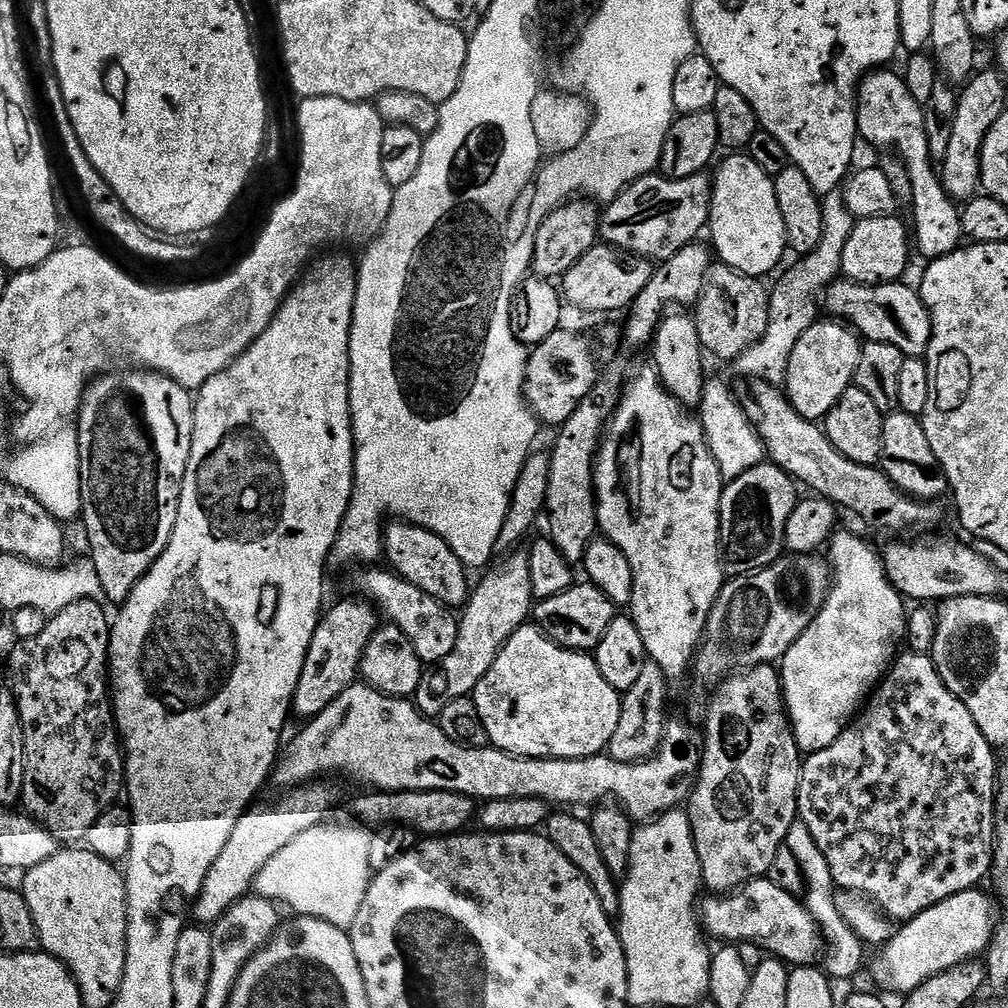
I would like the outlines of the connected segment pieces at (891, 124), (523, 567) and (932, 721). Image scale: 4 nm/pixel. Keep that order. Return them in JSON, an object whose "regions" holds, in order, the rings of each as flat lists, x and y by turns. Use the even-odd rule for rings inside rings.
{"regions":[[[892,70,869,72,861,80,856,93,856,130,863,143,865,140,876,148,884,148,880,150,899,156,906,166,914,186,914,198,910,205,912,218,916,222,914,248,925,256,925,261,931,262,961,247,965,239,962,212,957,201,946,194,941,177,930,158,923,107,914,94,910,94,903,75,899,71,888,71]],[[516,550,503,557,504,564,497,563,483,573,480,585,475,585,458,616,460,629,454,642,454,650,446,654,437,664,425,671,422,682,418,682,418,690,414,703,418,711,429,718,438,718,450,702,458,702,463,696,471,697,475,693,478,682,486,678,490,666,498,658,502,646,517,632,523,624,529,623,534,612,534,597,530,586,530,566,528,554,524,550]],[[908,650,908,653,897,655,893,665,888,669,883,680,865,703,858,718,845,728,844,733,826,750,811,753,803,761,800,769,800,789,798,790,798,816,814,834,818,850,826,854,826,862,832,871,832,880,839,889,856,892,867,897,876,908,896,922,913,920,922,910,930,910,938,902,954,894,971,892,977,887,980,879,992,871,992,855,995,853,995,798,998,783,997,749,978,730,978,722,966,710,961,700,951,692,942,680,931,655,920,650]]]}

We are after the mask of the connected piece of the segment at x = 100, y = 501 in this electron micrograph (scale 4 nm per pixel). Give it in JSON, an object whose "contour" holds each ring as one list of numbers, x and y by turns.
{"contour":[[151,370,106,372,89,383,80,399,74,432,80,455,80,516,92,547,90,561,101,579,104,600,109,605,124,603,133,586,152,569,170,542,178,518,186,462,190,462,193,407,194,396,189,389]]}

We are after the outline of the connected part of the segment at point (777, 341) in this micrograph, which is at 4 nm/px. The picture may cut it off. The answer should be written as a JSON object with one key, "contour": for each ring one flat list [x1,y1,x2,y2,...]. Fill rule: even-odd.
{"contour":[[837,190,823,197,824,230,822,242,809,256,797,259,796,265,771,289,768,297,770,318,766,326,766,334,757,344,750,346,734,361,734,368,748,380,765,380,777,386,783,385,790,366,790,354,794,354,794,346,798,346,798,338,810,330,822,316,822,301,829,286,836,283,841,275,842,254,846,250,846,242,850,242,850,234,856,229,857,219,850,214,844,201,843,191]]}

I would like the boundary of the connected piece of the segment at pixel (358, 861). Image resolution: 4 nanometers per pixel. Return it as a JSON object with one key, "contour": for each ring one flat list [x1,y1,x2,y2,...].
{"contour":[[347,823,319,824,306,830,306,834,298,834,290,846,282,846,257,874,255,895,273,902,288,900,293,913,314,916,350,930,358,910,362,910,362,898,366,898,374,870,369,864,372,832,367,827]]}

